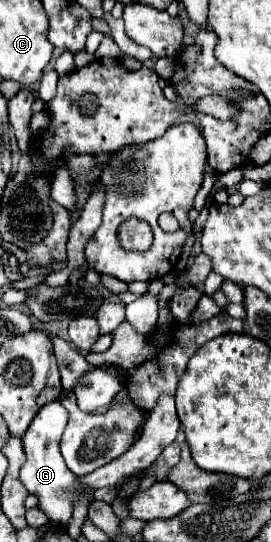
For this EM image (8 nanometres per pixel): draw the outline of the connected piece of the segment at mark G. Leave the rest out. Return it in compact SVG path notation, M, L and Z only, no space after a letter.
M53 401L53 403L47 403L35 415L33 423L29 425L29 429L23 437L27 461L21 467L21 483L25 485L25 489L29 493L33 493L39 499L37 507L57 525L67 525L69 523L71 513L73 513L73 505L75 505L75 501L81 493L89 495L89 503L95 501L93 491L79 487L79 477L67 469L67 465L61 457L59 441L61 441L61 435L65 431L65 425L67 425L67 409L59 401Z

